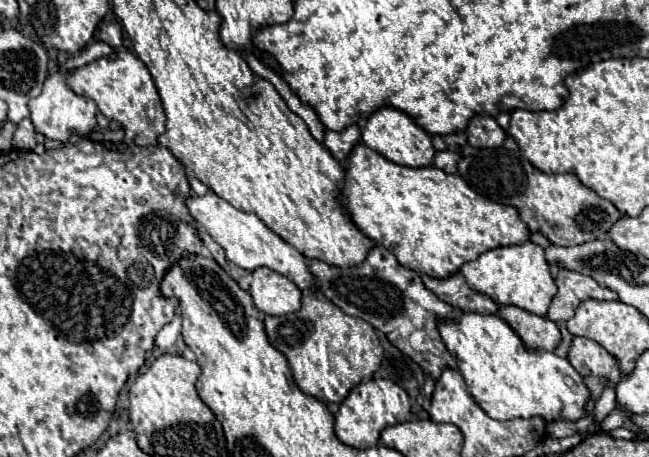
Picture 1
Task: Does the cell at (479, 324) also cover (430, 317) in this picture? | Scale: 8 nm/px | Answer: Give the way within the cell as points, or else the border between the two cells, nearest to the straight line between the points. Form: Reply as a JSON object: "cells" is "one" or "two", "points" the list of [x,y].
{"cells":"two","points":[[457,315],[455,321],[444,321],[438,325],[446,349],[448,349],[450,355],[454,357],[458,364],[457,370]]}

